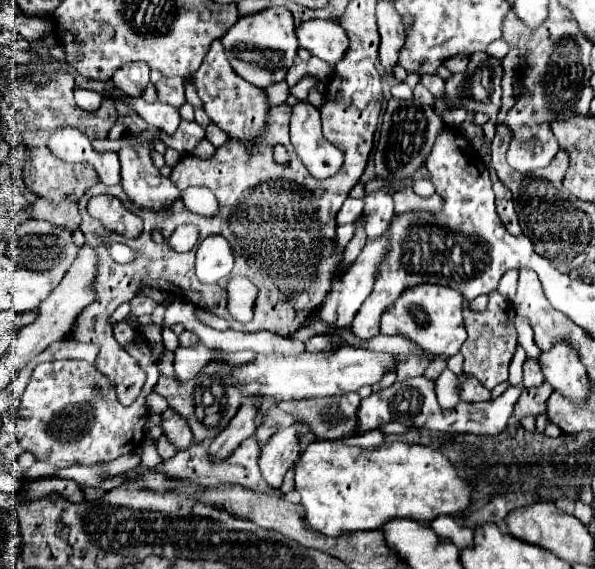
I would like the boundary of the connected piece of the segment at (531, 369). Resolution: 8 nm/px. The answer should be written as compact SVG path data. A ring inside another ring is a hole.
M526 360L524 362L524 386L526 388L538 388L538 386L542 386L546 382L546 378L544 378L544 374L542 374L542 368L538 366L538 362L536 360Z

